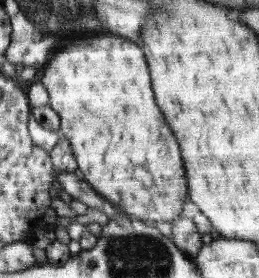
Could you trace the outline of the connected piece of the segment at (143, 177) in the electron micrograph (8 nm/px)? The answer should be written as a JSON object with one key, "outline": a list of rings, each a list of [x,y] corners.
{"outline":[[[101,34],[87,38],[87,40],[77,40],[71,42],[69,46],[63,46],[61,50],[55,51],[50,62],[41,69],[41,84],[45,86],[48,93],[48,106],[51,106],[60,117],[60,133],[63,137],[71,141],[71,148],[74,148],[75,156],[78,159],[79,170],[83,172],[83,179],[88,182],[90,188],[97,195],[105,198],[113,207],[125,212],[127,216],[133,216],[138,221],[155,224],[157,222],[173,223],[183,216],[185,204],[187,204],[187,182],[185,182],[185,168],[181,160],[181,150],[177,146],[175,136],[171,134],[169,126],[162,110],[158,107],[157,98],[153,96],[154,90],[151,88],[150,68],[147,65],[145,53],[139,43],[135,43],[128,38],[116,34]]]}

